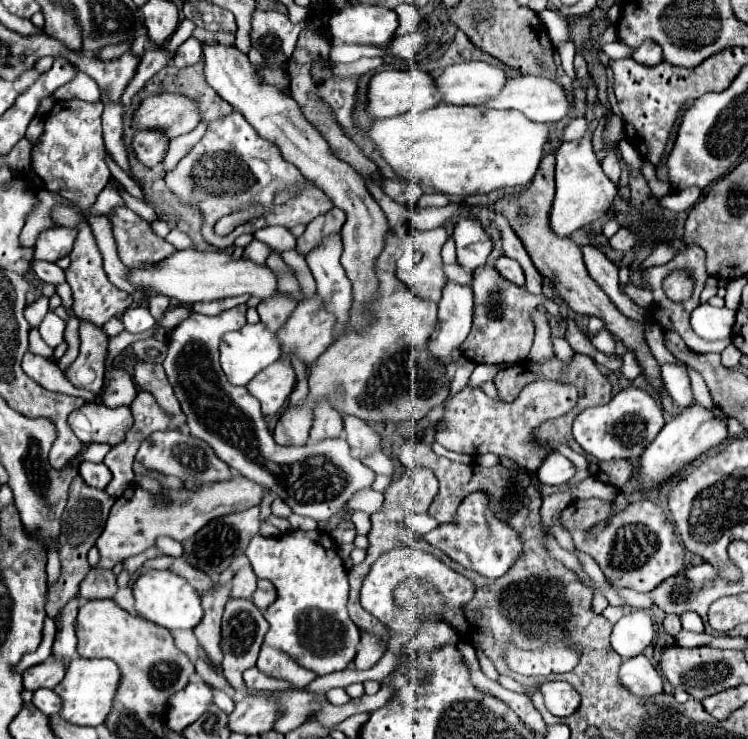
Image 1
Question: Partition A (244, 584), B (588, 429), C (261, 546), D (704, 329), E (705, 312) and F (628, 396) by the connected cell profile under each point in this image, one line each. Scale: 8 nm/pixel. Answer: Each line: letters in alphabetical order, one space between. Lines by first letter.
A
B F
C
D E

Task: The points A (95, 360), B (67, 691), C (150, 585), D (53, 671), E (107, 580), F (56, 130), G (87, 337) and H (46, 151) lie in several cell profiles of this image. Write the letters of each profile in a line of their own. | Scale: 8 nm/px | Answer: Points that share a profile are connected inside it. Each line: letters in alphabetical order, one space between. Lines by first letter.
A G
B
C
D
E
F H

